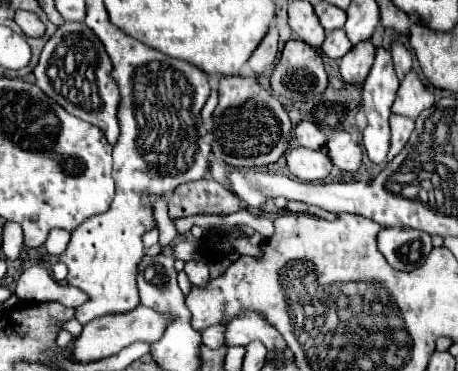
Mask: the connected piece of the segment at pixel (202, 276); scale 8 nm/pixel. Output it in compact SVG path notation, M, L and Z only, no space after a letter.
M191 260L185 264L185 272L193 284L205 284L209 280L209 268L201 260Z

